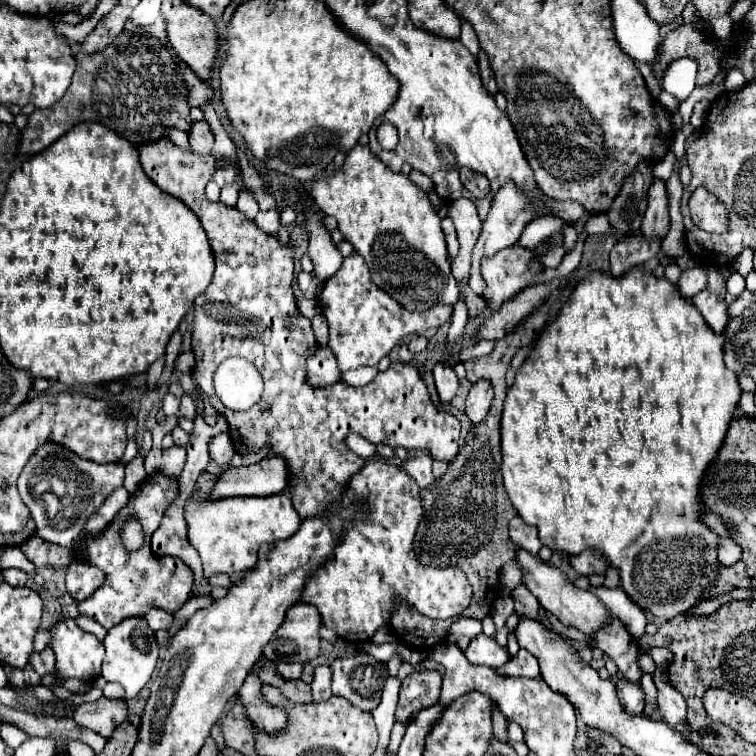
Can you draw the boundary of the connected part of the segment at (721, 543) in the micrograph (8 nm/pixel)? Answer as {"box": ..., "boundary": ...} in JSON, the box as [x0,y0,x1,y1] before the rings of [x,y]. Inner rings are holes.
{"box":[718,537,742,565],"boundary":[[[728,537],[718,539],[718,559],[722,561],[722,565],[734,565],[736,561],[740,561],[742,557],[742,549]]]}

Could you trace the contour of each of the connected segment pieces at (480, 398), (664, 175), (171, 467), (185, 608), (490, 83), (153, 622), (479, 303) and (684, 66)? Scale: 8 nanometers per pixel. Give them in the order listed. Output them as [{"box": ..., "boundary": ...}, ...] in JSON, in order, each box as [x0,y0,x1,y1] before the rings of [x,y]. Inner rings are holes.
[{"box":[466,379,494,425],"boundary":[[[482,379],[478,383],[472,385],[468,397],[466,397],[466,415],[468,419],[476,425],[480,423],[486,415],[488,415],[488,409],[490,409],[490,403],[492,403],[492,395],[494,395],[494,389],[490,385],[490,381]]]},{"box":[654,151,674,181],"boundary":[[[670,151],[668,157],[664,157],[662,161],[656,163],[656,167],[654,167],[654,175],[666,181],[666,179],[672,175],[672,167],[674,167],[674,153]]]},{"box":[160,447,186,477],"boundary":[[[172,447],[172,449],[162,453],[160,469],[168,477],[178,477],[178,473],[182,473],[184,463],[186,463],[186,449],[184,447]]]},{"box":[176,597,214,619],"boundary":[[[192,597],[189,599],[176,613],[177,619],[189,619],[199,609],[209,607],[214,602],[214,598],[208,597]]]},{"box":[478,53,498,95],"boundary":[[[480,53],[480,61],[478,61],[478,67],[480,67],[480,77],[482,77],[482,83],[484,87],[488,89],[490,95],[496,95],[498,89],[496,89],[496,81],[494,81],[494,73],[490,69],[490,65],[486,63],[486,55]]]},{"box":[146,609,174,631],"boundary":[[[150,609],[150,613],[146,613],[146,621],[152,631],[170,629],[174,623],[174,613],[168,613],[164,609]]]},{"box":[464,287,486,317],"boundary":[[[468,287],[464,289],[464,299],[466,299],[466,305],[468,305],[468,315],[470,315],[470,317],[476,317],[476,315],[482,311],[482,307],[486,305],[486,301],[484,301],[482,297],[474,295]]]},{"box":[664,59,698,101],"boundary":[[[676,59],[664,73],[664,91],[676,95],[680,101],[688,99],[694,91],[698,65],[692,59]]]}]

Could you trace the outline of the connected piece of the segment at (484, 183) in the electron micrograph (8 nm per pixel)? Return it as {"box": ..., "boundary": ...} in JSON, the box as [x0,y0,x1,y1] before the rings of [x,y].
{"box":[460,167,490,199],"boundary":[[[460,167],[460,179],[462,179],[464,187],[466,187],[468,191],[472,191],[478,199],[486,197],[488,191],[490,191],[490,183],[488,183],[486,175],[482,175],[482,173],[478,173],[478,171],[472,171],[472,169],[468,169],[468,167]]]}

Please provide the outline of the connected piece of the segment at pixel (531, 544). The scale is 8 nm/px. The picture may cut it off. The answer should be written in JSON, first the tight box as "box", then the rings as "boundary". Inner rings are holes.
{"box":[510,517,542,555],"boundary":[[[514,517],[510,521],[510,539],[514,543],[522,545],[528,553],[534,553],[534,555],[538,555],[538,551],[542,547],[542,543],[538,539],[538,529],[528,525],[528,523],[524,523],[522,517]]]}

